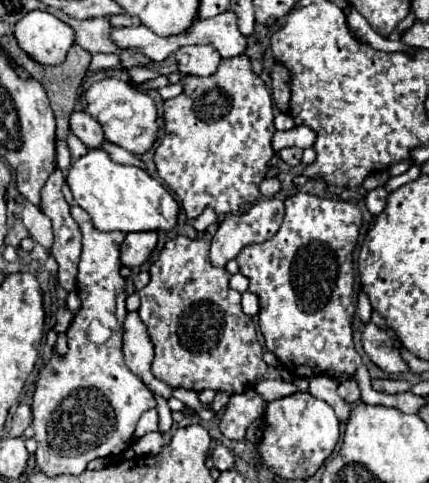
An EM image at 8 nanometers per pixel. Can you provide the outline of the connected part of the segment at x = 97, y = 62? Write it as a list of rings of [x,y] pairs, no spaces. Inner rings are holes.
[[[96,53],[90,63],[90,71],[100,71],[100,69],[114,69],[120,65],[120,57],[116,53]]]

